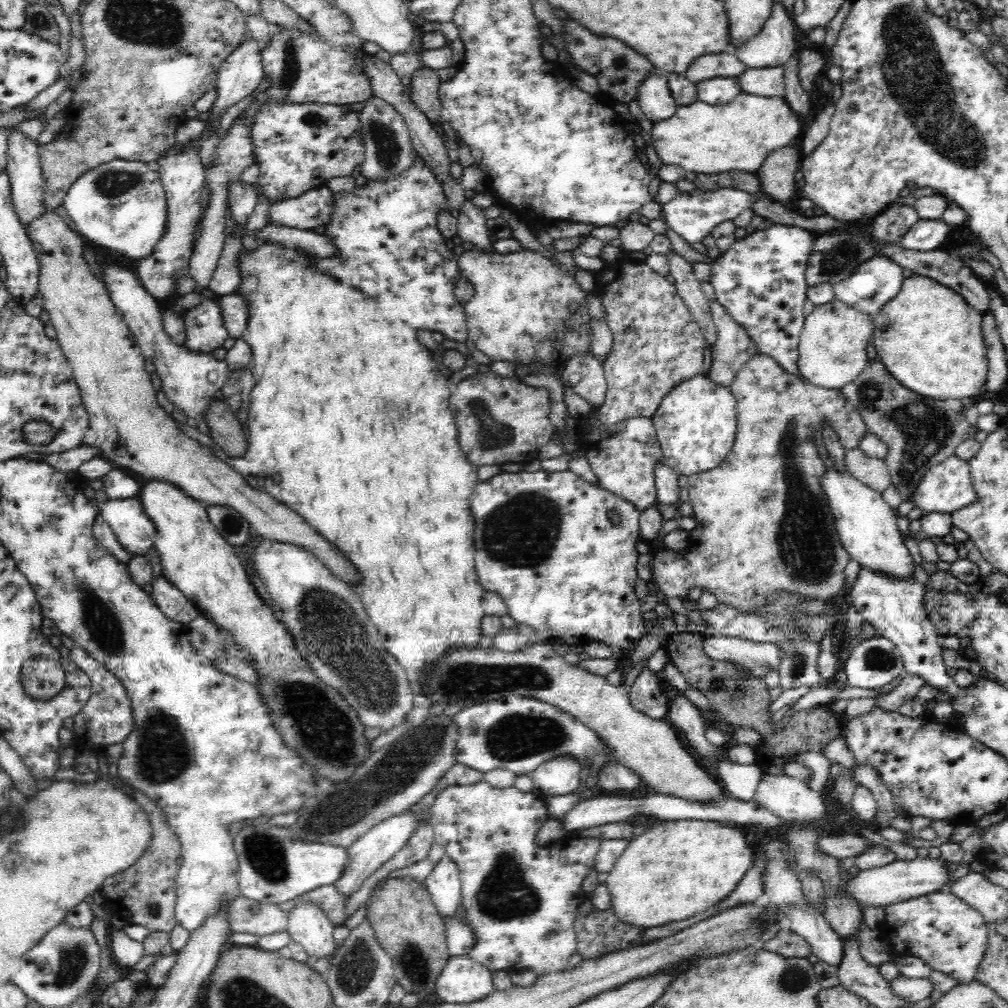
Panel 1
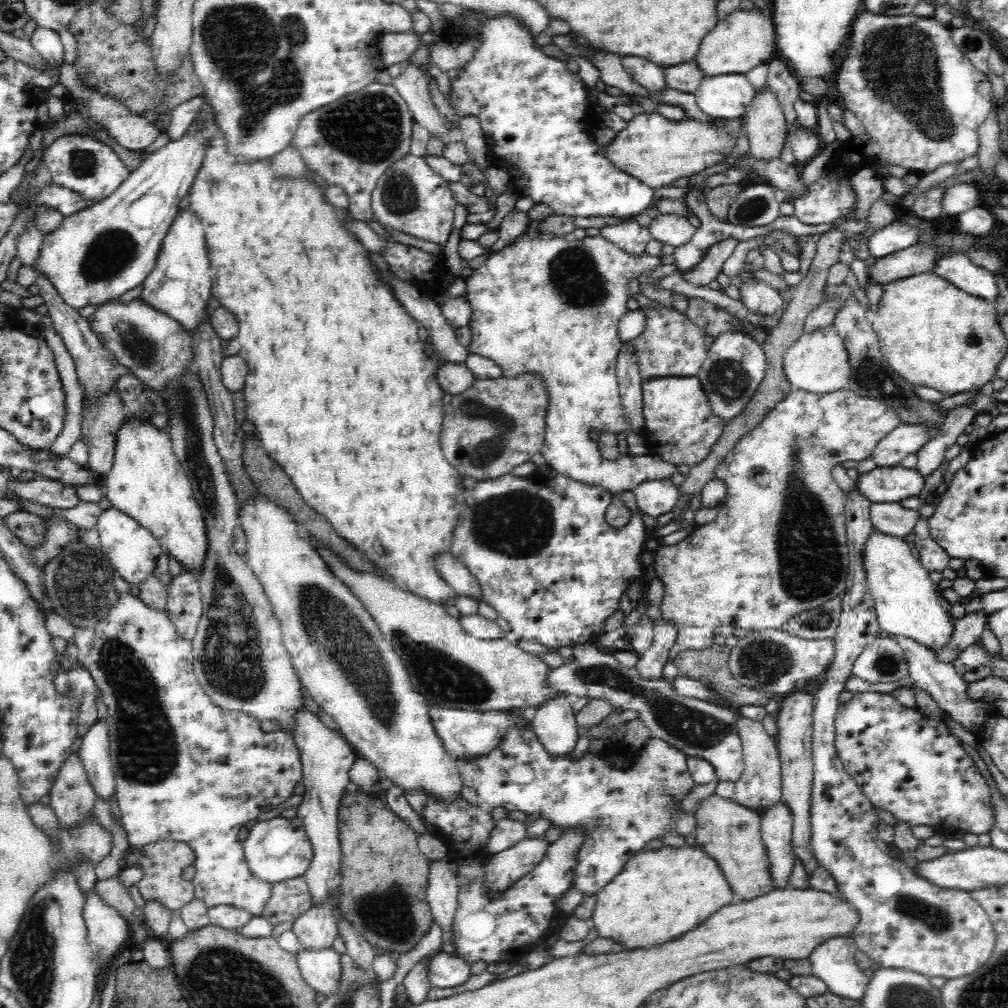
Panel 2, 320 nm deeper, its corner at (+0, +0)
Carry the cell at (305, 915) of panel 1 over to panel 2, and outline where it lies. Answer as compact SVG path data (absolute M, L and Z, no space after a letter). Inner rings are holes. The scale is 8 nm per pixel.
M332 948L320 951L300 950L297 953L297 963L303 979L316 993L320 992L328 997L336 992L342 965L340 955Z

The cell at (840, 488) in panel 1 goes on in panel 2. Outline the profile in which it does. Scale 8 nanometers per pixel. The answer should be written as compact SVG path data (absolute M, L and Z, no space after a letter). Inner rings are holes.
M881 531L873 532L863 550L865 577L875 603L879 630L883 634L906 636L936 653L949 642L954 632L954 618L941 606L938 587L919 560L910 553L904 539Z

